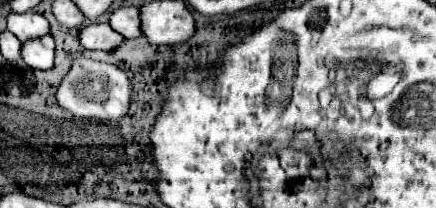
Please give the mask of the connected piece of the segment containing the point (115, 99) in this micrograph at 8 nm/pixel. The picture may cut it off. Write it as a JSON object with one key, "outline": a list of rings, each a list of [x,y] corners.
{"outline":[[[77,56],[69,72],[63,76],[55,96],[61,108],[73,112],[79,118],[97,118],[103,122],[117,122],[129,110],[131,82],[127,74],[113,64],[103,64],[103,62],[89,60],[85,56]]]}

